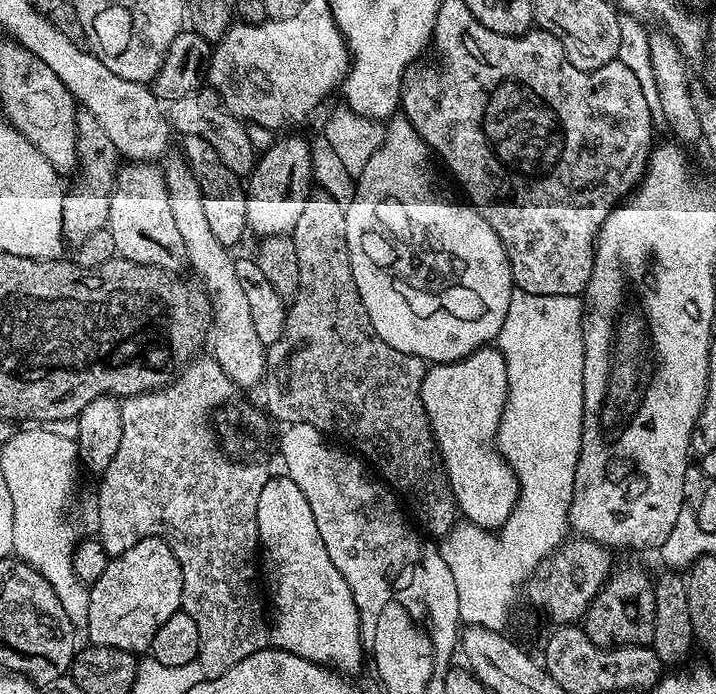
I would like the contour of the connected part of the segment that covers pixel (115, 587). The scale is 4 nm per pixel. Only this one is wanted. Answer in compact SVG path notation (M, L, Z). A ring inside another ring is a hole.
M140 536L121 556L113 555L106 570L91 581L86 635L98 648L144 654L151 649L158 626L182 608L182 570L171 543L161 536Z

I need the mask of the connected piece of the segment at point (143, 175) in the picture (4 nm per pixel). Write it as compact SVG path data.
M128 162L115 173L106 228L112 231L112 244L123 259L180 274L189 267L186 245L170 210L164 173L156 167L152 162Z

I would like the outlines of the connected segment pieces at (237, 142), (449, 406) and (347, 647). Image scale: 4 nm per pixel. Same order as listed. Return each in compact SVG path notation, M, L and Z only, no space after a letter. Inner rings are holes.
M205 86L199 92L186 94L186 98L178 98L170 104L170 124L181 132L181 137L197 136L214 146L218 158L225 163L239 178L244 178L255 168L258 159L258 148L252 145L243 123L224 107L219 96L211 87Z
M485 346L472 352L466 358L453 360L451 364L432 364L425 371L422 382L422 404L426 406L428 421L436 433L436 445L440 447L440 459L444 461L444 472L456 496L457 509L469 524L476 524L485 530L500 528L520 497L520 484L504 457L496 451L494 441L500 419L504 413L504 403L508 400L508 375L506 362L499 347Z
M287 474L279 475L268 479L266 486L262 486L262 498L258 498L258 534L263 563L264 560L268 563L266 592L272 595L268 630L271 647L298 654L298 658L325 665L341 674L352 674L348 672L358 671L360 663L366 660L354 594L350 594L346 578L338 574L338 566L334 566L330 554L326 554L326 542L322 542L322 534L318 534L318 522L314 522L314 513L310 510L310 502L306 502L306 494L298 490Z

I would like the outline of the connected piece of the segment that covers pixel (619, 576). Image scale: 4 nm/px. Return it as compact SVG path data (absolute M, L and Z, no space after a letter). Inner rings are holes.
M640 568L613 571L592 600L582 620L584 632L600 648L621 648L631 644L651 645L655 632L655 594L653 581Z

